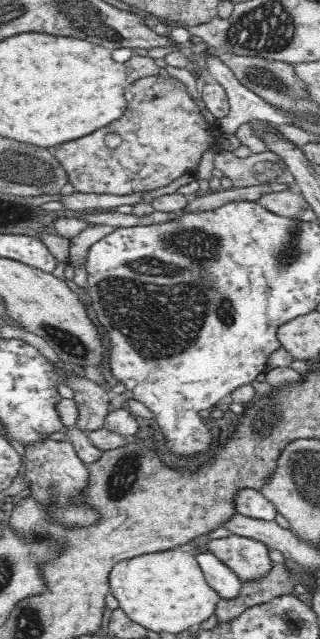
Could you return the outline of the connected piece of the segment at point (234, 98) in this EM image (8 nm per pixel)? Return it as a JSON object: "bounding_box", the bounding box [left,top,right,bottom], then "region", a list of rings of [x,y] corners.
{"bounding_box":[205,53,294,133],"region":[[[205,53],[205,65],[213,79],[223,85],[230,104],[230,113],[217,119],[217,126],[225,133],[235,133],[241,125],[261,122],[274,125],[294,125],[294,119],[265,104],[262,98],[245,88],[219,55]]]}

